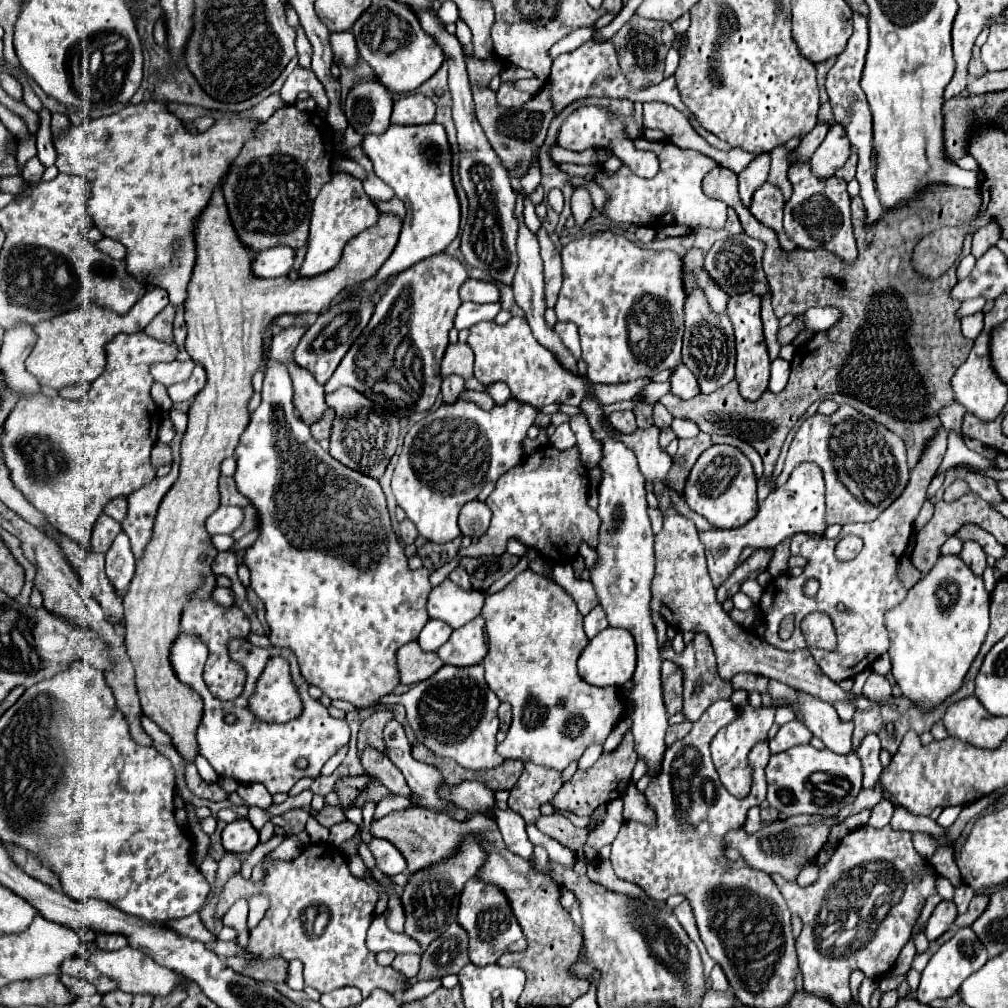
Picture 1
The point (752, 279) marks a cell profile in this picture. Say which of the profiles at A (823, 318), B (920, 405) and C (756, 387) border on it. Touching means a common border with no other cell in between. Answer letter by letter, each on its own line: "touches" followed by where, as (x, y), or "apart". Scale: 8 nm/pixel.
A: apart
B: touches (762, 258)
C: touches (745, 292)

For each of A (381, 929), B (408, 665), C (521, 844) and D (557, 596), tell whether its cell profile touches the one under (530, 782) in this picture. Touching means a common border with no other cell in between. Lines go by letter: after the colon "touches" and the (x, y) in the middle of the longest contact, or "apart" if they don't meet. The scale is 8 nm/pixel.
A: apart
B: apart
C: touches (519, 814)
D: touches (544, 766)

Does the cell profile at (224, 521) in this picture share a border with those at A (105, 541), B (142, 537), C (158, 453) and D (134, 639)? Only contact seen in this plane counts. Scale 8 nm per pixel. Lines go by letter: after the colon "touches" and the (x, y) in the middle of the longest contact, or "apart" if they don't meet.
A: apart
B: apart
C: apart
D: touches (207, 518)

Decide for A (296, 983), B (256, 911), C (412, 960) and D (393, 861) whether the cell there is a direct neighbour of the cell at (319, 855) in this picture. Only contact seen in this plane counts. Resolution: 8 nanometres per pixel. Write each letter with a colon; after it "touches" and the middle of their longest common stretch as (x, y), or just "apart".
A: touches (302, 968)
B: touches (265, 910)
C: touches (400, 971)
D: apart

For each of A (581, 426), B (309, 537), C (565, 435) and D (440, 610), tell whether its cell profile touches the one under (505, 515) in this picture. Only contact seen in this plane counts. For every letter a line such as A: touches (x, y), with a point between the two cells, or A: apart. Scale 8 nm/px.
A: touches (579, 457)
B: touches (429, 580)
C: touches (559, 448)
D: touches (441, 582)

